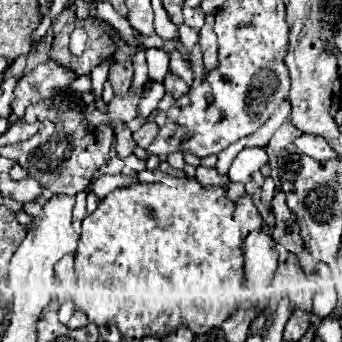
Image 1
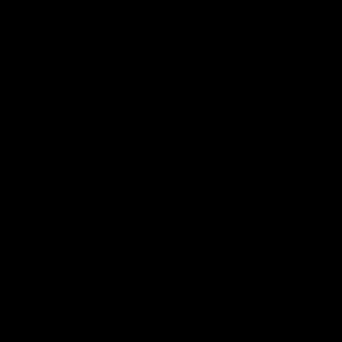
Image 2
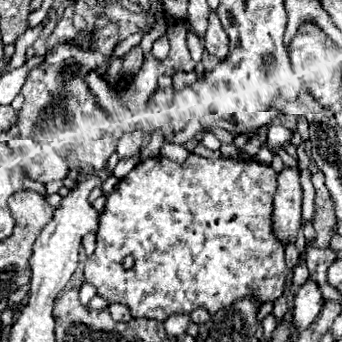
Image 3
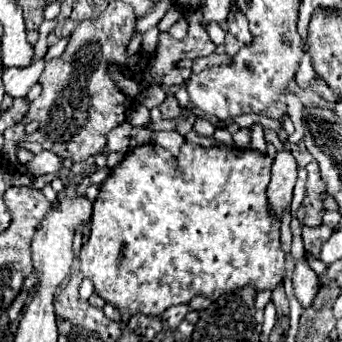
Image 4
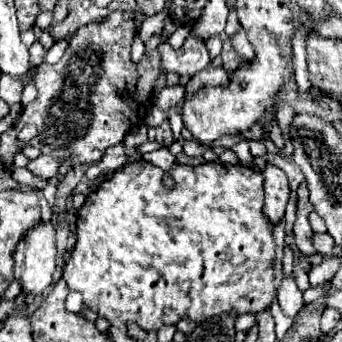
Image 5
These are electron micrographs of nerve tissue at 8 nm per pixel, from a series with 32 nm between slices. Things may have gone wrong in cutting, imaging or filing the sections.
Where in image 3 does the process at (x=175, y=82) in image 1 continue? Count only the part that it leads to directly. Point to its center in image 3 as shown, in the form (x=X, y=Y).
(x=181, y=80)

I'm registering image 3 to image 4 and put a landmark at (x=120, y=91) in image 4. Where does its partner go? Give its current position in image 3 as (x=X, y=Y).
(x=104, y=110)

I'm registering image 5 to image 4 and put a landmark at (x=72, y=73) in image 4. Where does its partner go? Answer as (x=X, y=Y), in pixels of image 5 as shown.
(x=70, y=81)

